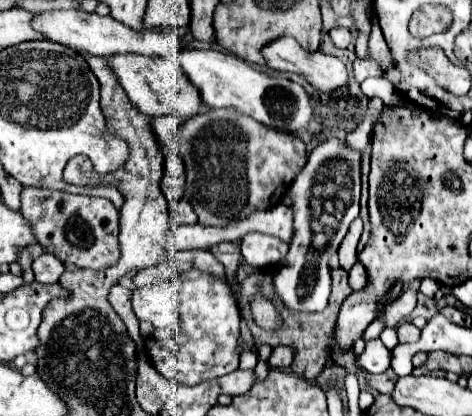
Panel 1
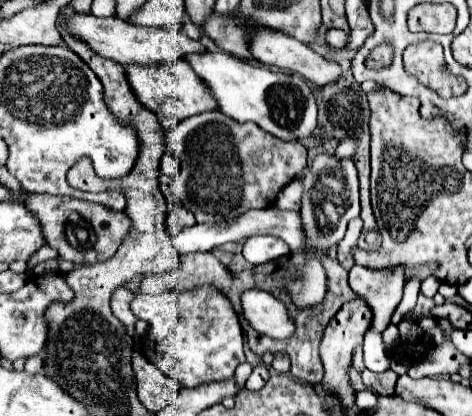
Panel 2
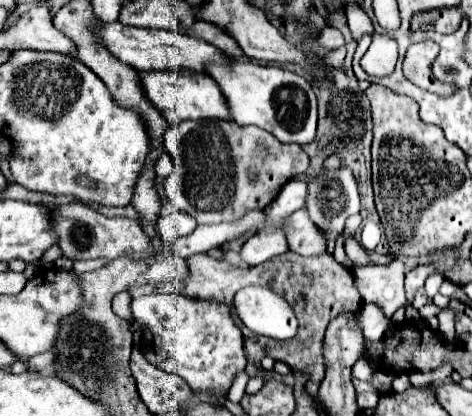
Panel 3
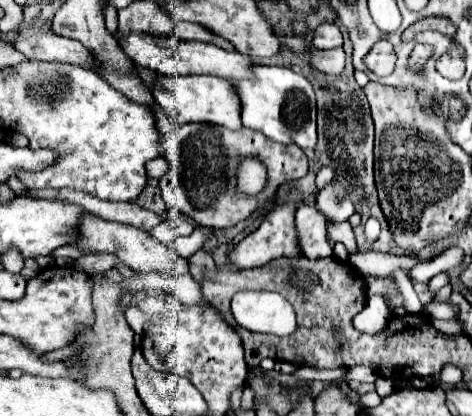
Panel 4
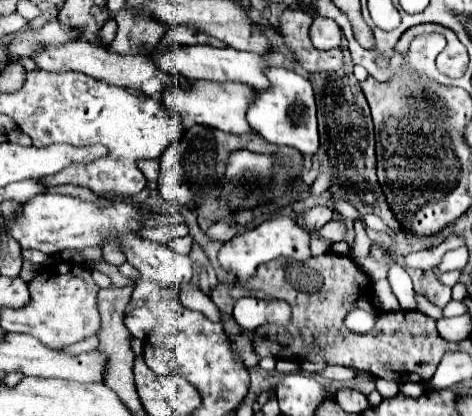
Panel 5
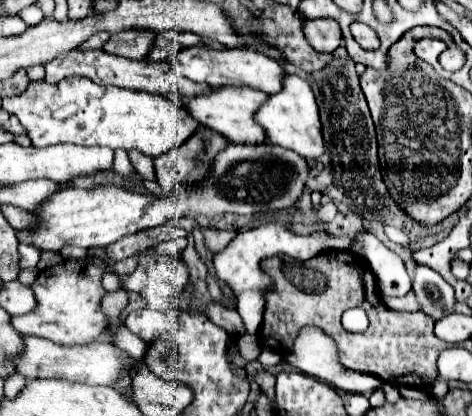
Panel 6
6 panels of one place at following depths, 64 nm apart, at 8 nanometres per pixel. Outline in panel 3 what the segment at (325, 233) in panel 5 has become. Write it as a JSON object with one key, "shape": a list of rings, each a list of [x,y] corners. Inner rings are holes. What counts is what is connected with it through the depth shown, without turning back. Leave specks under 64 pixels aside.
{"shape":[[[347,238],[345,240],[345,250],[346,254],[352,258],[352,262],[360,262],[360,264],[368,264],[368,252],[366,250],[362,250],[360,246],[358,246],[358,242],[355,238]]]}

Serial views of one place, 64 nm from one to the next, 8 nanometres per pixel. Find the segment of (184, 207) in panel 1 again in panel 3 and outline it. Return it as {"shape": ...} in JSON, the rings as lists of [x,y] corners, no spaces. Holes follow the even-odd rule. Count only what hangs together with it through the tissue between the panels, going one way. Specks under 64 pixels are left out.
{"shape":[[[176,210],[176,212],[172,212],[172,214],[168,214],[168,216],[162,216],[160,220],[158,220],[158,232],[160,232],[160,236],[168,242],[168,244],[172,244],[176,238],[180,238],[180,236],[186,236],[188,232],[192,232],[196,228],[196,220],[190,216],[190,214],[186,214],[186,212],[180,212],[180,210]]]}

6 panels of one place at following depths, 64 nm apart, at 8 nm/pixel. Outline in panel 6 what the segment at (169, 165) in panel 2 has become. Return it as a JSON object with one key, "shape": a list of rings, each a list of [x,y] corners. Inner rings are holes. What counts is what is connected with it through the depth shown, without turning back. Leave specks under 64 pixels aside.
{"shape":[[[132,150],[128,156],[130,156],[130,162],[132,162],[134,170],[136,170],[144,180],[154,180],[154,178],[156,178],[156,176],[154,176],[154,160],[152,160],[152,158],[148,158],[148,156],[144,156],[144,154],[136,152],[136,150]]]}

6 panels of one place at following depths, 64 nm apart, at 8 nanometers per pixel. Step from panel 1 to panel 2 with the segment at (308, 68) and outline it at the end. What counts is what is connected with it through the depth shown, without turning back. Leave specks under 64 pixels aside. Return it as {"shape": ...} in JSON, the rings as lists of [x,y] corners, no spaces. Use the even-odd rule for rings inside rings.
{"shape":[[[256,28],[252,32],[252,40],[250,40],[250,46],[252,46],[252,54],[258,62],[262,64],[268,64],[268,66],[276,66],[280,70],[290,70],[290,72],[298,72],[302,78],[306,78],[308,82],[316,84],[316,86],[326,86],[326,84],[332,84],[336,82],[340,76],[342,76],[342,68],[338,62],[334,60],[328,60],[324,58],[322,54],[318,54],[316,50],[312,50],[310,46],[306,44],[300,44],[296,38],[292,36],[286,36],[282,32],[272,32],[268,28]]]}

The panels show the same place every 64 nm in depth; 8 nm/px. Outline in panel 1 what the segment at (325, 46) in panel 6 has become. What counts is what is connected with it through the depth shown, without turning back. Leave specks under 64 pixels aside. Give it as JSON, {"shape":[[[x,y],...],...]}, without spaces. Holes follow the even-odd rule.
{"shape":[[[334,28],[334,30],[330,30],[330,38],[332,38],[332,42],[338,48],[348,48],[356,40],[356,36],[348,28]]]}

